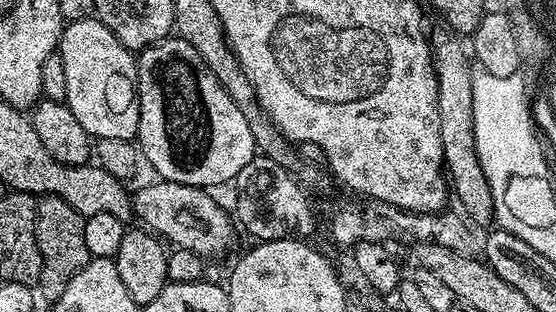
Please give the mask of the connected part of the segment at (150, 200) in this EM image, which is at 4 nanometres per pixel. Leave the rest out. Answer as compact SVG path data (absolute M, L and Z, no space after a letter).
M156 180L156 183L154 183L153 186L144 186L144 187L141 188L140 191L138 191L138 192L135 191L135 194L134 194L134 214L135 214L135 217L136 217L137 219L140 217L141 220L145 222L145 223L144 223L144 222L141 222L141 223L143 223L143 225L144 225L145 227L147 227L147 229L148 229L149 231L151 231L151 233L159 236L161 239L163 239L163 241L164 241L165 243L171 244L171 242L173 242L173 243L171 244L173 247L176 247L176 248L179 248L179 249L182 249L182 250L192 250L193 252L195 252L195 254L200 255L201 258L203 258L203 259L205 259L205 260L211 260L211 258L214 257L215 254L224 254L224 253L227 252L228 249L231 248L231 246L232 246L232 241L234 241L235 238L236 238L236 230L237 230L237 227L234 225L233 219L230 217L230 214L229 214L229 218L230 218L230 219L228 219L228 214L227 214L227 212L224 211L223 208L220 207L219 204L216 203L215 200L212 199L211 196L208 195L208 194L211 194L211 193L209 193L209 191L208 191L207 189L204 189L204 188L201 188L201 187L198 187L198 186L183 186L182 184L178 184L177 182L165 182L165 181L163 181L163 180Z

